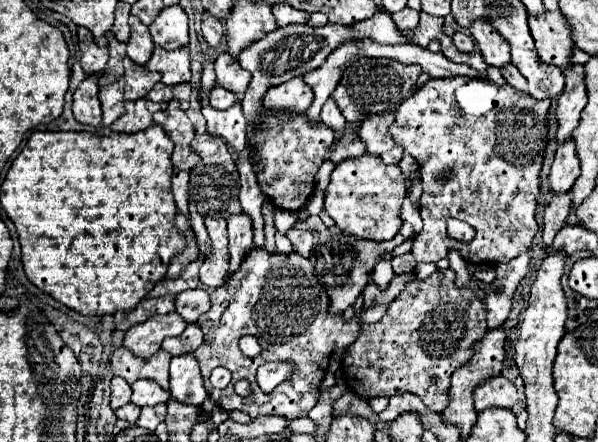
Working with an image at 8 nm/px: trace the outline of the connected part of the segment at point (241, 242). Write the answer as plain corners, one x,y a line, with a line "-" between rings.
244,214
228,220
228,238
230,238
230,270
228,276
234,274
248,250
252,250
252,222
244,218

